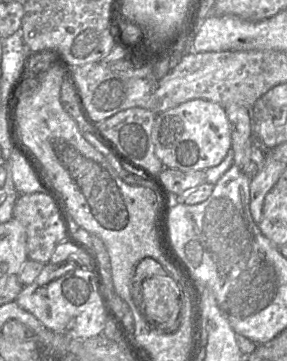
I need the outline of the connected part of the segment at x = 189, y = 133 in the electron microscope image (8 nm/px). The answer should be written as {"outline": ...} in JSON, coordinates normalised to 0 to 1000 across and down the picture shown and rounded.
{"outline":[[[669,274],[547,316],[533,355],[537,418],[575,465],[721,471],[767,454],[808,410],[805,355],[784,299],[714,274]]]}

